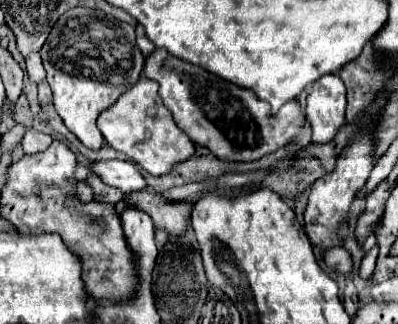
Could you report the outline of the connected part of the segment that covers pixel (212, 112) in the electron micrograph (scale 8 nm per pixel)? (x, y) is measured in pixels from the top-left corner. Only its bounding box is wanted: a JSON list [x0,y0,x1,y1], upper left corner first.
[145,48,305,160]

